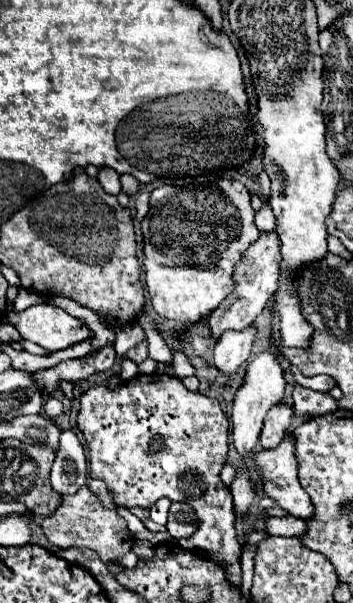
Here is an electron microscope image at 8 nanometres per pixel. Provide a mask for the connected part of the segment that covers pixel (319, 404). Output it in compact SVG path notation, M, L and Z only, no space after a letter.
M301 385L293 387L293 411L295 415L327 415L337 409L337 399L333 399L329 393L319 393Z

